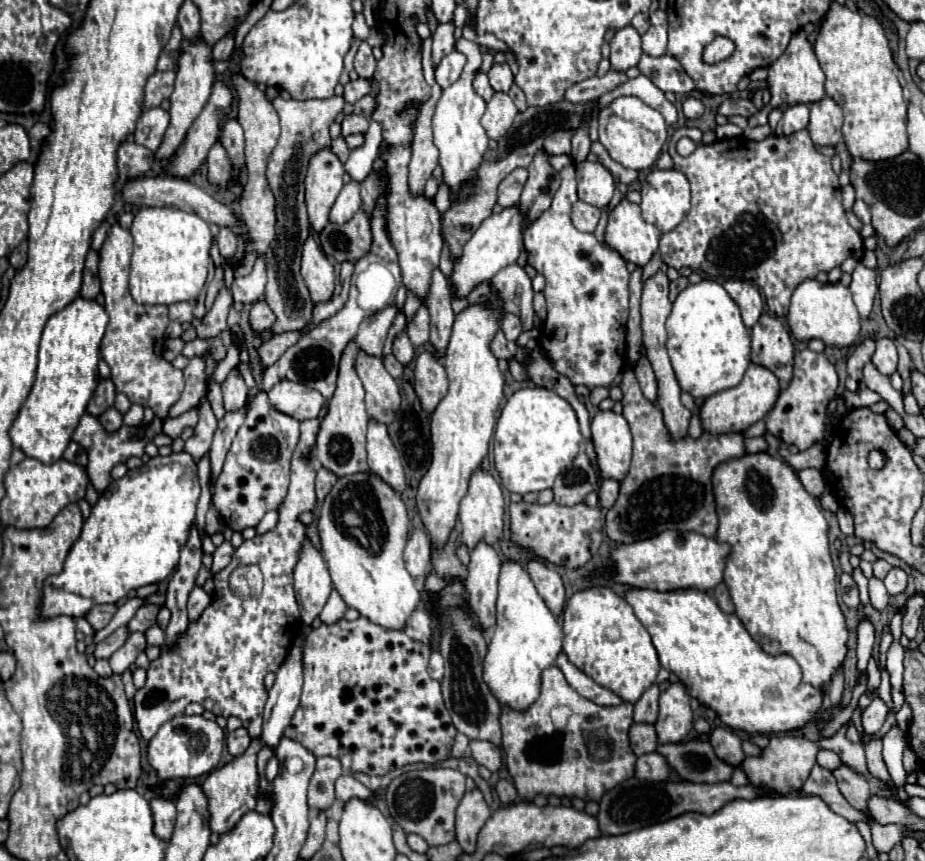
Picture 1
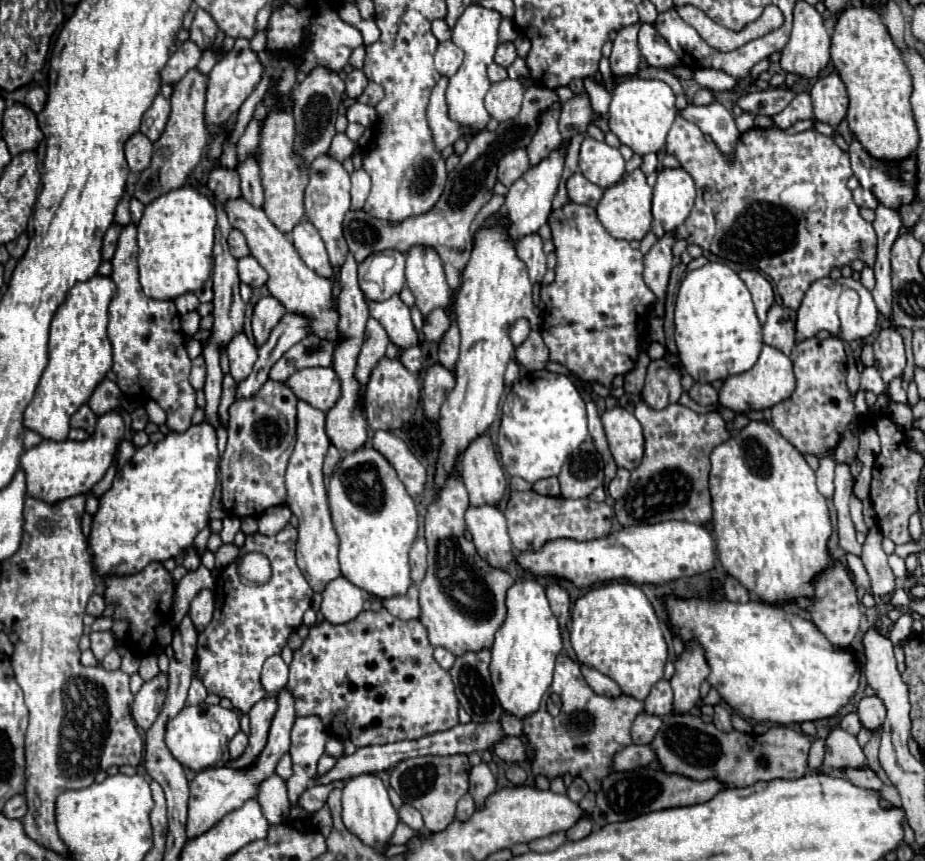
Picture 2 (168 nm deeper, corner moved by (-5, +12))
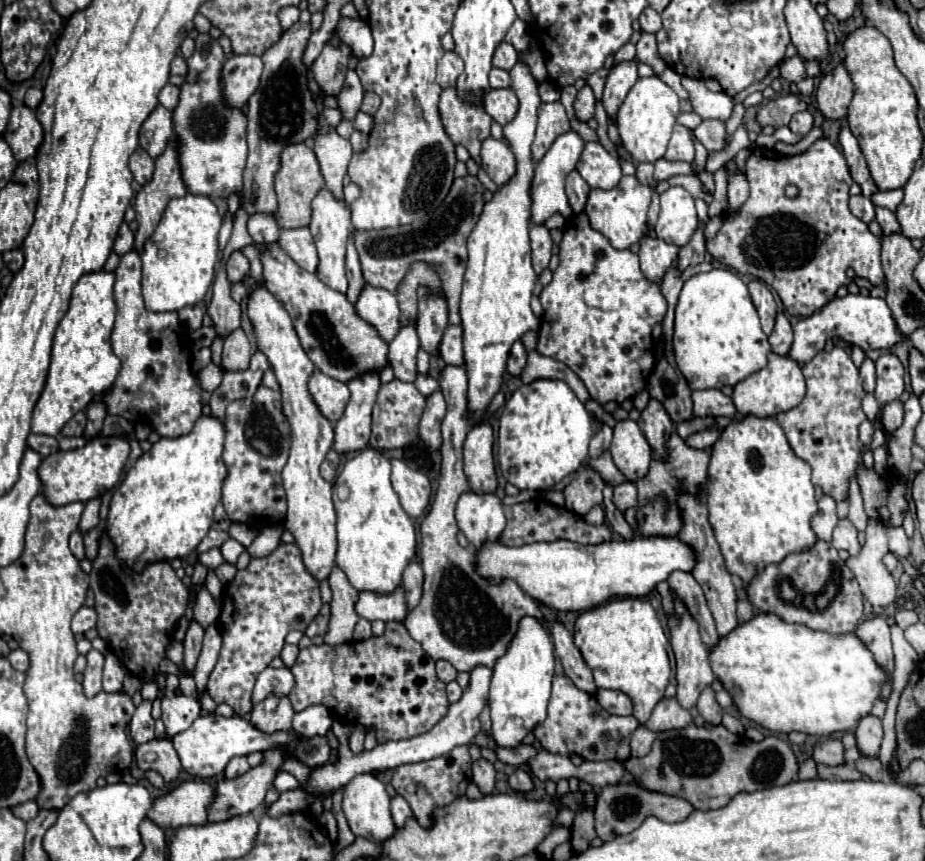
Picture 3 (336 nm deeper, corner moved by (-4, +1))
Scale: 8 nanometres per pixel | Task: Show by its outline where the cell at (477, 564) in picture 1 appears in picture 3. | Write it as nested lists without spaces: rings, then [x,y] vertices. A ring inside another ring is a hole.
[[[464,491],[456,503],[456,521],[460,531],[466,535],[466,539],[478,549],[482,541],[498,541],[498,535],[506,527],[506,517],[502,511],[502,501],[496,493],[474,493]]]

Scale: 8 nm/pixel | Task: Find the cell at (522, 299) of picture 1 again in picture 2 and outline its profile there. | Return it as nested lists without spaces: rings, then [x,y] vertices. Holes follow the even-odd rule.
[[[537,234],[525,236],[521,240],[517,240],[515,244],[517,256],[521,258],[521,262],[525,262],[527,266],[527,274],[529,280],[533,284],[541,284],[541,278],[545,276],[545,254],[543,254],[543,240]]]

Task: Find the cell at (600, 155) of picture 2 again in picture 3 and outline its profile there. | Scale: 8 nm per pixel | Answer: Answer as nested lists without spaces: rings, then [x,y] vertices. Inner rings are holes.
[[[586,143],[576,169],[590,187],[598,189],[612,189],[622,179],[618,159],[612,157],[600,143]]]

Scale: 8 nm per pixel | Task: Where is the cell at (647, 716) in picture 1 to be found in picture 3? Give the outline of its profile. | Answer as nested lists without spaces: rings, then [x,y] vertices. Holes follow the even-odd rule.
[[[662,699],[646,721],[646,727],[654,733],[660,733],[668,729],[684,729],[684,725],[688,723],[692,723],[692,715],[688,709],[682,709],[676,699]]]

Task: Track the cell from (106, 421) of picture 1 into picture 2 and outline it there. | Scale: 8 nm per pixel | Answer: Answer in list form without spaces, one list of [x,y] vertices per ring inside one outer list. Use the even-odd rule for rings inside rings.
[[[111,410],[109,414],[99,416],[95,434],[89,436],[89,440],[85,442],[43,440],[31,450],[25,450],[21,454],[19,466],[27,478],[27,496],[43,500],[47,504],[55,504],[77,494],[87,494],[111,466],[117,444],[123,440],[123,434],[125,434],[125,424],[121,414],[117,410]]]

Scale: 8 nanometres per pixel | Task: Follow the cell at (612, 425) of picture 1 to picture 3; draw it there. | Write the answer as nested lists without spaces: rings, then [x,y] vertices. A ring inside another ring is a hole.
[[[618,421],[614,427],[614,439],[610,445],[614,465],[630,479],[636,481],[648,473],[650,445],[636,421]]]

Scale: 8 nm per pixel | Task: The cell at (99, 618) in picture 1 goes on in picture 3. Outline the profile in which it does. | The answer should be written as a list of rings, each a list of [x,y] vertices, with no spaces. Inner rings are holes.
[[[90,607],[78,609],[78,613],[72,619],[72,631],[74,633],[86,633],[94,625],[96,625],[96,611],[90,609]]]

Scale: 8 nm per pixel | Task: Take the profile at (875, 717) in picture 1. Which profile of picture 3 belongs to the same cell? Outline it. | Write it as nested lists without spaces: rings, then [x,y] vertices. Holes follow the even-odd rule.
[[[874,715],[864,717],[856,729],[856,741],[858,741],[860,753],[866,757],[876,757],[880,751],[882,735],[884,735],[882,733],[882,721]]]

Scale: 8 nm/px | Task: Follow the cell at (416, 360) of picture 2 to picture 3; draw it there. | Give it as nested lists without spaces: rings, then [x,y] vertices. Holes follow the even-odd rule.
[[[418,375],[416,381],[414,381],[414,385],[418,387],[418,391],[420,391],[424,397],[430,397],[432,393],[440,391],[438,379],[434,379],[434,377],[430,377],[430,375]]]

